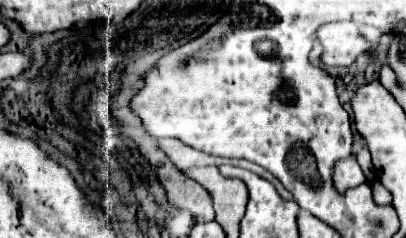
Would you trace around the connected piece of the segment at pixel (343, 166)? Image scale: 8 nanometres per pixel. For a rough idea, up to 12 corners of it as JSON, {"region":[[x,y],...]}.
{"region":[[356,158],[334,166],[334,184],[340,192],[366,182]]}

